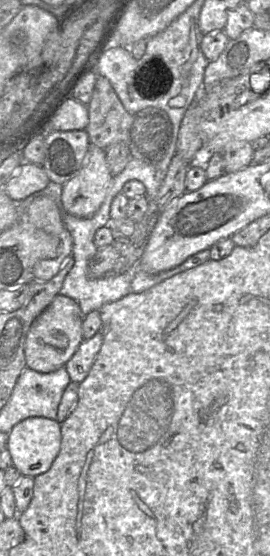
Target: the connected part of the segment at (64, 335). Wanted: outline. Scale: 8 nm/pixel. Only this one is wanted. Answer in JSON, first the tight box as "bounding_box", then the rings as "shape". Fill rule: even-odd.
{"bounding_box":[25,295,83,373],"shape":[[[56,295],[49,306],[33,321],[25,340],[26,366],[49,373],[65,366],[83,338],[83,317],[78,303],[67,296]]]}

